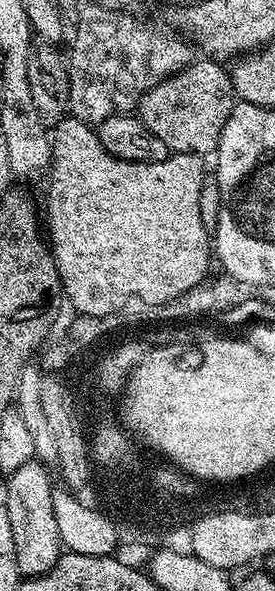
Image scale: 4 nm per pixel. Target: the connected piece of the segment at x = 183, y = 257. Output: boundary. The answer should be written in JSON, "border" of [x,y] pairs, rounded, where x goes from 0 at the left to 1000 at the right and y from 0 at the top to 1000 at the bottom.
{"border":[[[229,196],[193,208],[182,227],[182,323],[167,328],[160,342],[160,369],[175,381],[175,415],[189,425],[211,465],[225,475],[225,494],[244,513],[273,518],[280,530],[316,531],[327,536],[378,536],[396,531],[440,533],[444,513],[469,503],[524,504],[535,511],[575,511],[633,503],[633,497],[669,497],[767,462],[764,437],[771,443],[771,396],[742,386],[742,372],[727,372],[727,318],[753,306],[756,294],[735,283],[738,269],[716,261],[636,261],[578,274],[469,274],[436,271],[396,261],[364,244],[356,222],[324,206],[295,206],[265,196]]]}

